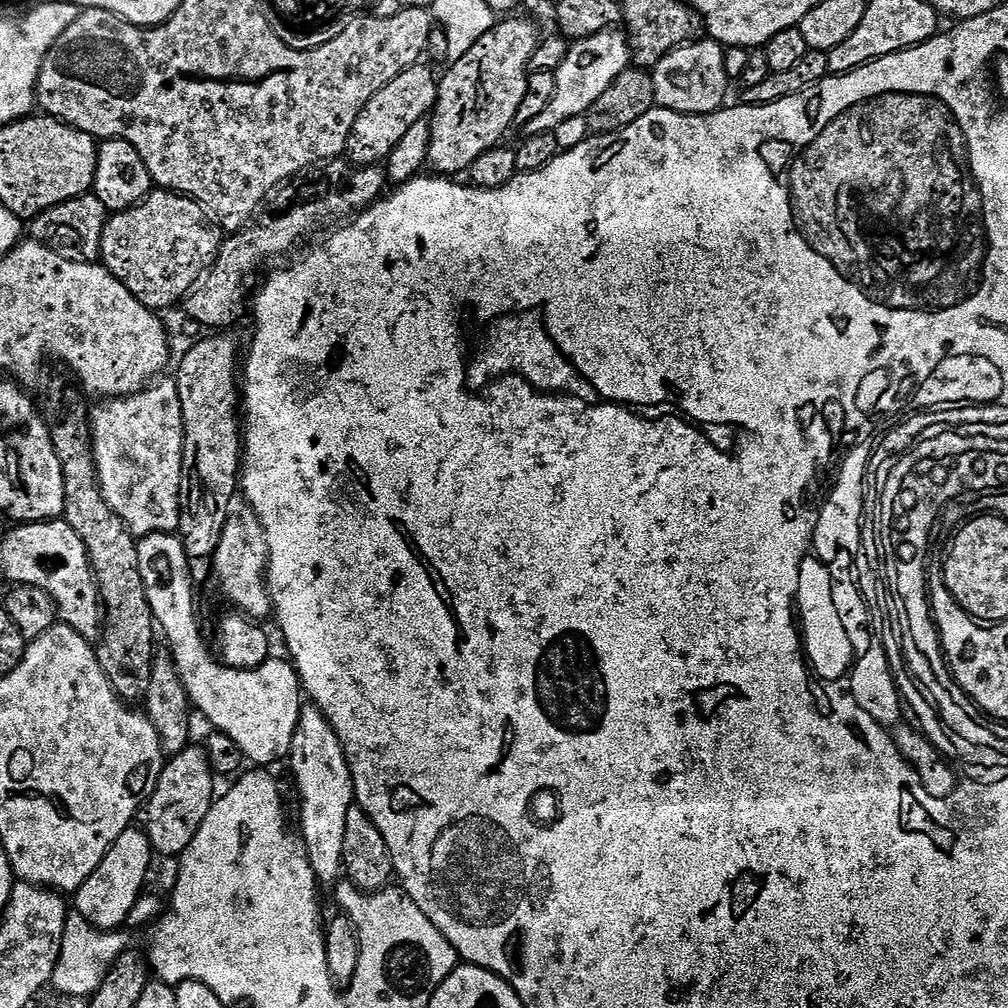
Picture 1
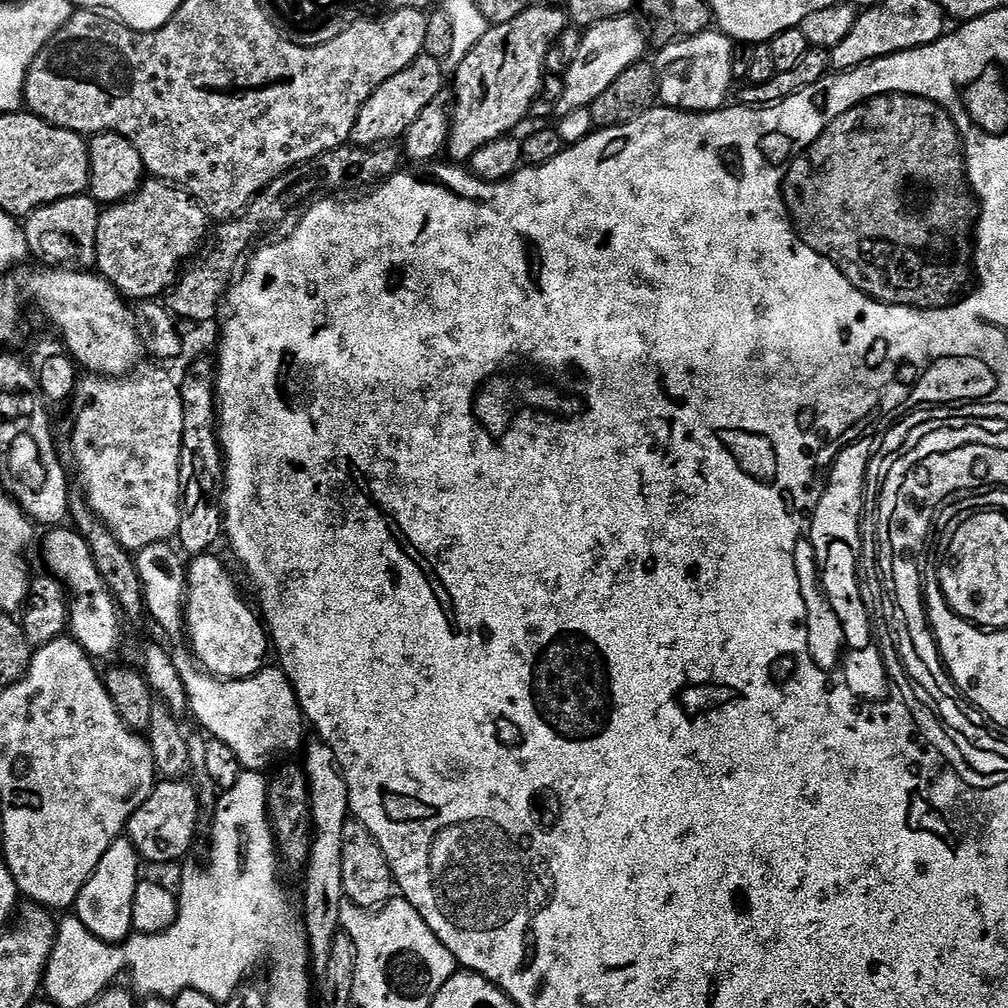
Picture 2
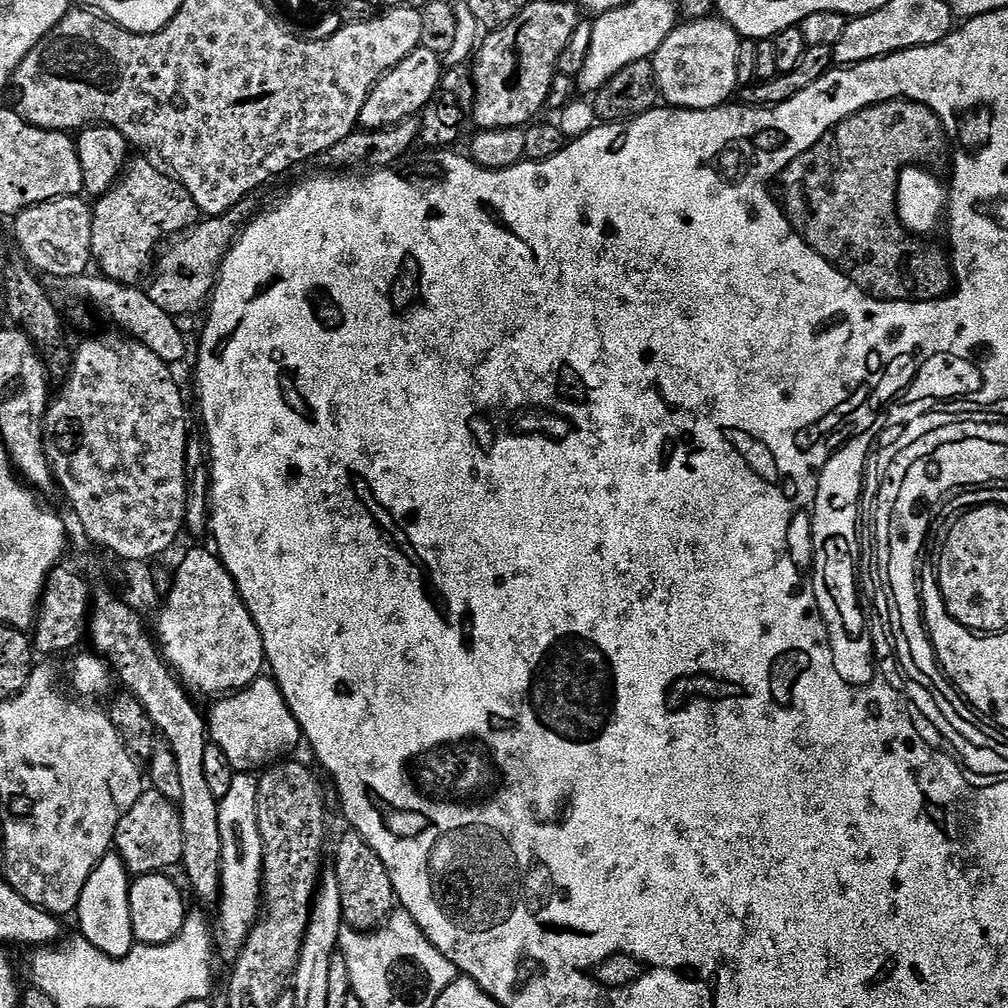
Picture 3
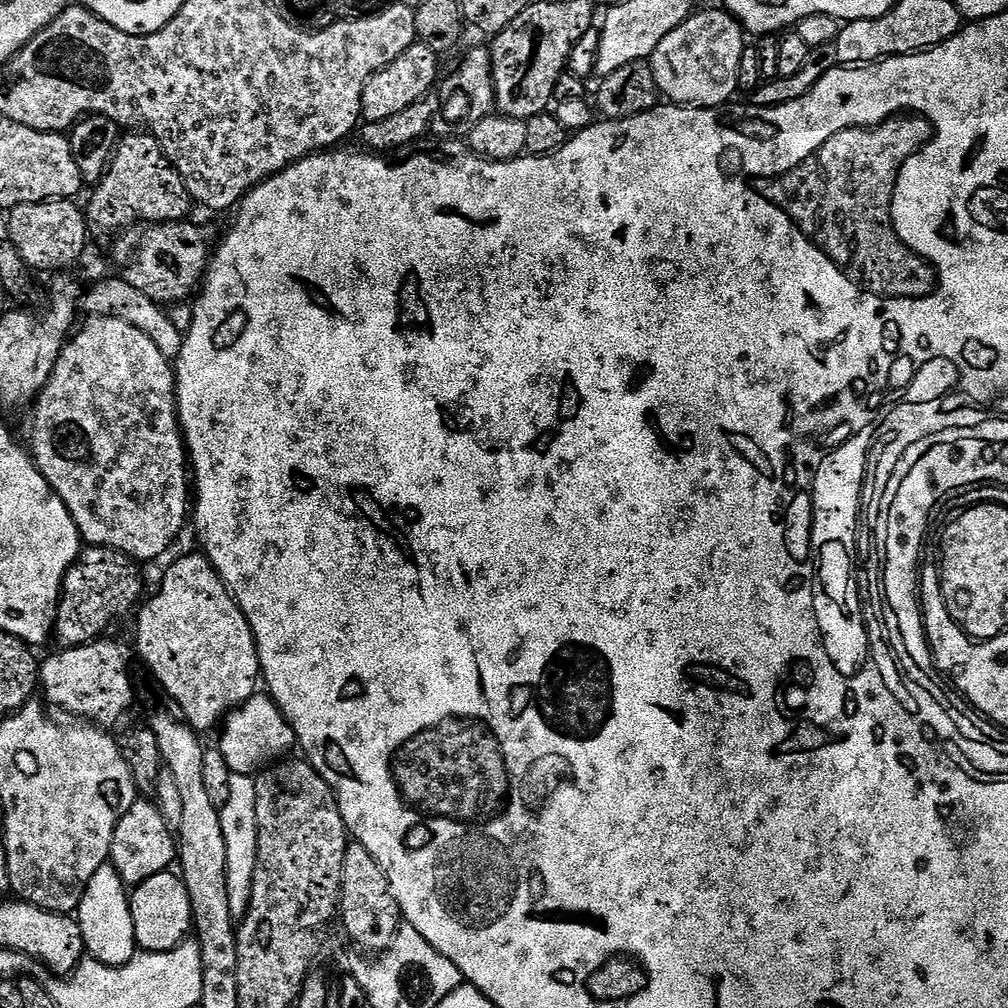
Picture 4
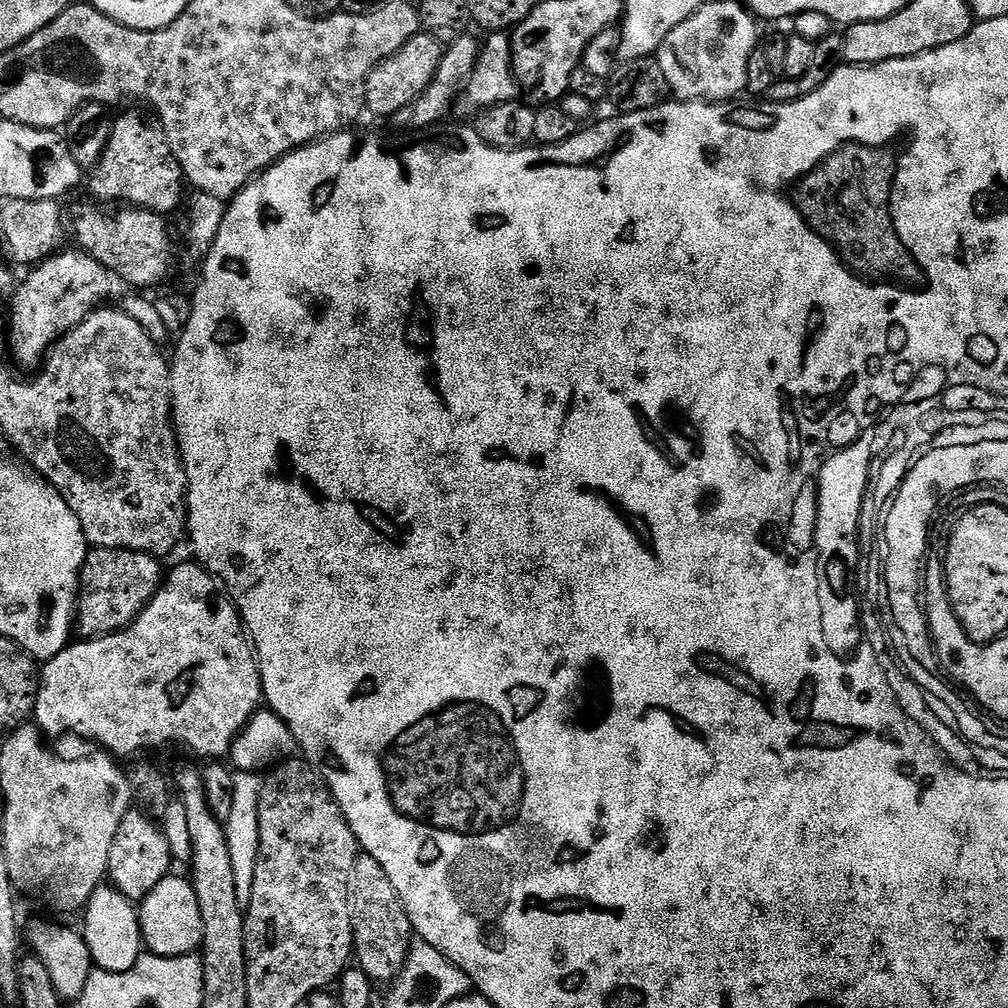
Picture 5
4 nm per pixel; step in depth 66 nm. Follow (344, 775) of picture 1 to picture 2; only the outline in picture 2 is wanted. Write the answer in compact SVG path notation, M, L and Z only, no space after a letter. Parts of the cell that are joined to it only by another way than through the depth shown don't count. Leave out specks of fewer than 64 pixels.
M315 742L308 748L304 756L302 767L304 777L308 780L308 797L312 807L312 845L306 865L308 877L304 880L304 908L302 907L302 919L304 922L304 933L308 936L308 954L310 957L310 968L313 973L322 974L329 965L331 947L335 936L341 931L340 911L346 900L344 887L342 886L342 830L350 818L348 810L348 787L340 768L336 765L330 749L322 742Z

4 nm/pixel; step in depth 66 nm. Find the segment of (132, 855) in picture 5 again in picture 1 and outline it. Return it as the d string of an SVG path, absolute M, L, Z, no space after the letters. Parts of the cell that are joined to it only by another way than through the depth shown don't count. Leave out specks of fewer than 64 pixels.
M186 747L165 763L162 774L156 780L154 794L142 812L142 831L157 857L183 857L184 851L194 842L194 834L198 834L198 826L202 826L212 808L217 795L216 783L218 780L208 761L207 747Z

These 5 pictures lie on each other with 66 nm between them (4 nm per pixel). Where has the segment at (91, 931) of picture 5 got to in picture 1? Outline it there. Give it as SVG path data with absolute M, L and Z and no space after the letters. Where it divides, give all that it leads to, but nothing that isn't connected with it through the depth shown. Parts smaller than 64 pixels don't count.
M136 826L127 828L118 834L98 870L94 870L94 874L90 874L90 878L86 878L86 882L74 893L75 911L97 930L124 928L128 923L128 915L145 891L144 879L152 868L152 860L154 853L144 832Z

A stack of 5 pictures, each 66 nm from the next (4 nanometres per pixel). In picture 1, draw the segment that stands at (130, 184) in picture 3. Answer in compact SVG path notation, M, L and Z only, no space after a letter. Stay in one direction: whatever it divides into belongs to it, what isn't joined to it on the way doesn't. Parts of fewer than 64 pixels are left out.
M154 190L140 204L127 208L125 212L109 215L106 226L102 230L102 246L100 260L104 267L138 298L147 308L161 310L172 308L181 303L184 297L200 283L202 277L216 261L220 253L222 232L217 221L205 212L197 200L182 196L178 192Z

